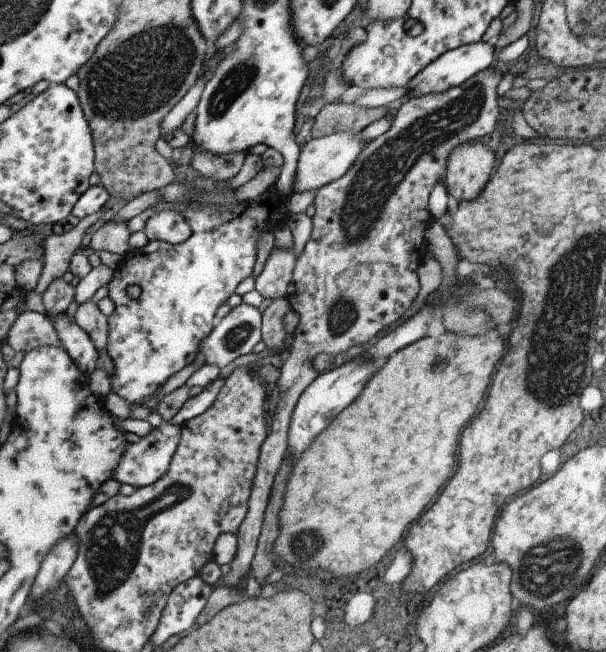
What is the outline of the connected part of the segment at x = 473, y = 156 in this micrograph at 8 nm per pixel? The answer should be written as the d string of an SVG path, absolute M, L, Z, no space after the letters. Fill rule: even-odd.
M477 141L455 147L446 160L443 182L449 196L460 203L479 196L492 175L493 154Z

